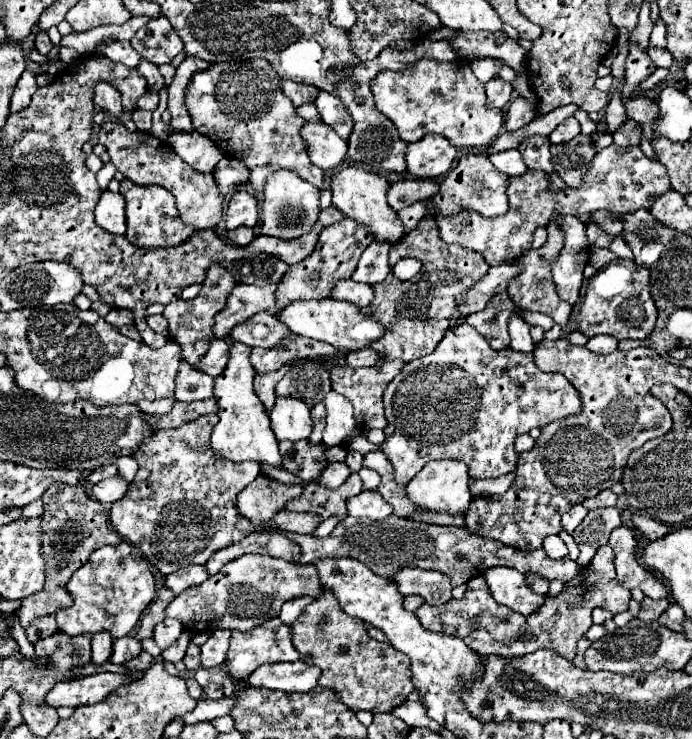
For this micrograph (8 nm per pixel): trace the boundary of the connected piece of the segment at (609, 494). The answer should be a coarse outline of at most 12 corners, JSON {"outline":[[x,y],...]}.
{"outline":[[612,489],[584,501],[586,509],[614,507],[618,501]]}

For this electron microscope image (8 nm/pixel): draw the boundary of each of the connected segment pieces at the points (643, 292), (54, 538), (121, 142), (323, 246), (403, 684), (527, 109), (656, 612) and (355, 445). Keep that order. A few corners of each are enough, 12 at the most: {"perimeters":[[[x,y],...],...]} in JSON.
{"perimeters":[[[618,259],[590,279],[588,337],[646,339],[658,309],[648,269]],[[82,485],[42,495],[46,583],[16,611],[30,643],[58,631],[66,583],[122,543]],[[108,121],[110,161],[138,185],[174,193],[180,219],[214,229],[224,197],[212,173],[166,141]],[[348,217],[328,225],[312,255],[276,289],[292,301],[332,297],[372,235]],[[328,589],[290,627],[300,659],[350,709],[390,713],[408,657]],[[516,97],[506,111],[506,131],[526,127],[534,119],[528,99]],[[644,597],[638,619],[654,621],[668,609],[668,599]],[[363,435],[353,438],[348,448],[361,454],[379,450],[372,444]]]}

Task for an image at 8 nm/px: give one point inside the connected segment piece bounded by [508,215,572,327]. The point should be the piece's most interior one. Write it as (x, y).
(532, 289)

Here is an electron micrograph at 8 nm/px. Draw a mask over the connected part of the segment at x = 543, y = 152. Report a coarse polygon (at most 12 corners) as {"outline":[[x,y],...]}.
{"outline":[[530,137],[518,151],[526,167],[550,175],[550,189],[564,191],[564,181],[550,161],[550,139]]}

